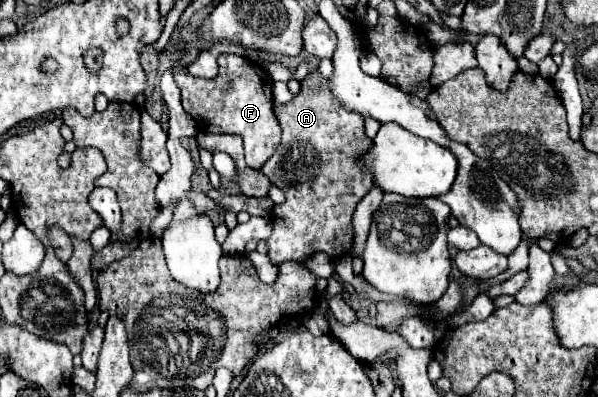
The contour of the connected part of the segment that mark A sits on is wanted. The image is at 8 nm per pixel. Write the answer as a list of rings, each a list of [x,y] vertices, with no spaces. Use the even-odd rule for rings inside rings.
[[[319,73],[307,75],[301,91],[285,105],[277,105],[283,141],[261,171],[285,193],[285,203],[273,207],[273,235],[267,255],[273,263],[303,263],[315,253],[337,259],[349,253],[353,237],[353,211],[373,185],[373,173],[363,167],[361,157],[373,147],[365,135],[363,117],[347,111],[333,99],[327,79]]]

